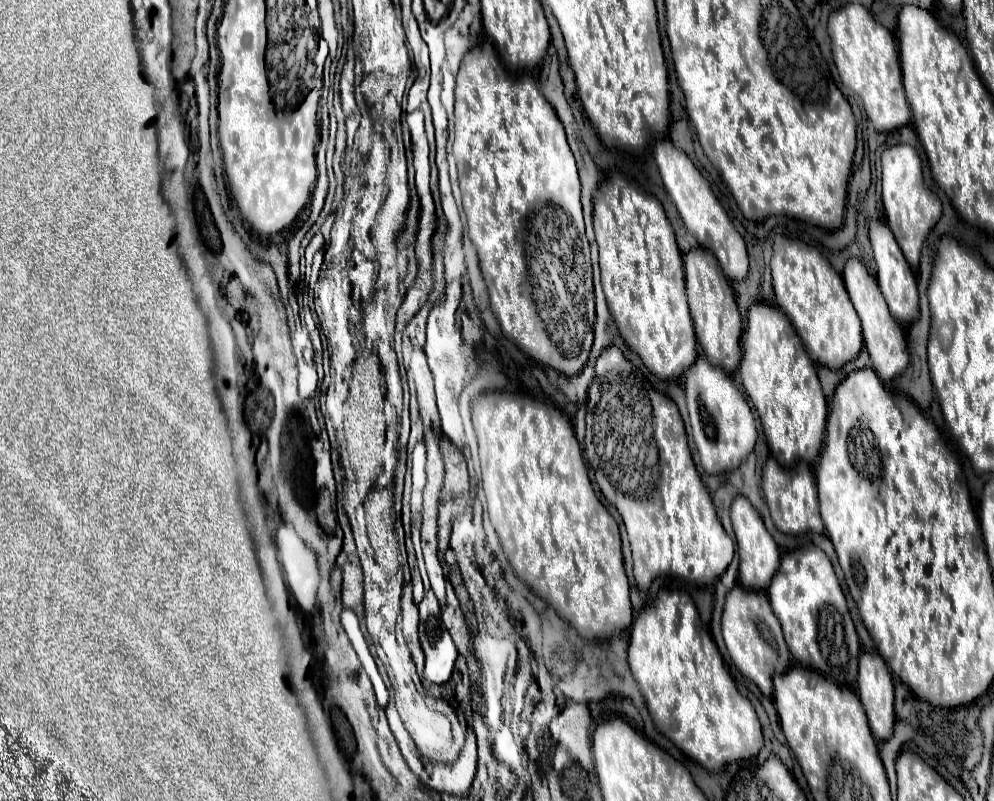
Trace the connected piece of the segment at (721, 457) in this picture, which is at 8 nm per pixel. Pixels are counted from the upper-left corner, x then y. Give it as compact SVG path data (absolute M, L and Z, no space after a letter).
M700 354L686 372L686 400L692 434L704 472L722 474L736 470L756 446L756 422L734 380L722 368L708 364L706 356Z

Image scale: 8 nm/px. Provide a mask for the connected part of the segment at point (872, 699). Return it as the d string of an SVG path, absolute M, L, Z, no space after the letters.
M864 652L860 656L858 694L874 738L880 742L892 738L896 722L892 674L876 652Z

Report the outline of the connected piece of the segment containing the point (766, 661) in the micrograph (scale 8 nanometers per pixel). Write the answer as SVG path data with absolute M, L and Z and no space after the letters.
M734 586L732 592L726 596L724 614L722 614L722 634L726 648L732 656L732 662L738 666L738 670L752 680L764 696L772 696L772 676L778 672L790 668L790 652L786 648L782 628L778 618L774 616L770 602L766 594L752 592L742 586Z

